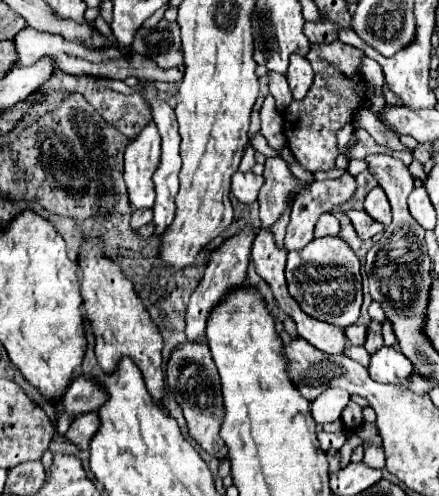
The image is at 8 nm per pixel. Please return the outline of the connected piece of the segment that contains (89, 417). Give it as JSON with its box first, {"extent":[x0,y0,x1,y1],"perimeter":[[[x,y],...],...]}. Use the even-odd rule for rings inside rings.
{"extent":[66,412,100,450],"perimeter":[[[88,412],[88,414],[80,414],[72,428],[66,432],[66,440],[76,444],[80,450],[88,450],[88,444],[92,440],[92,436],[98,432],[100,426],[100,416],[98,412]]]}

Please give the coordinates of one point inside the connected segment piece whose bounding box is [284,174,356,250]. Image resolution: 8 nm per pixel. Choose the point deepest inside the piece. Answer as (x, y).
(321, 197)

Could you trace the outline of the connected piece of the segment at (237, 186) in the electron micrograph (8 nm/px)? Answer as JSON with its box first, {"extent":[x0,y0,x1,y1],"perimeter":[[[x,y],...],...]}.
{"extent":[232,170,264,204],"perimeter":[[[238,170],[232,176],[232,194],[240,202],[244,202],[244,204],[252,204],[252,202],[256,202],[262,184],[264,184],[264,178],[262,176],[256,176],[252,172],[240,172]]]}

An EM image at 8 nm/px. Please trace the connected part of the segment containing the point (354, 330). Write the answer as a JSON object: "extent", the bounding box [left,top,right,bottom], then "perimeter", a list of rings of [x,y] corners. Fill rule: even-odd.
{"extent":[346,324,368,346],"perimeter":[[[354,324],[354,326],[346,328],[346,334],[348,334],[348,338],[350,338],[350,344],[354,344],[354,346],[364,346],[364,342],[366,342],[366,332],[368,332],[368,326],[358,326],[358,324]]]}

